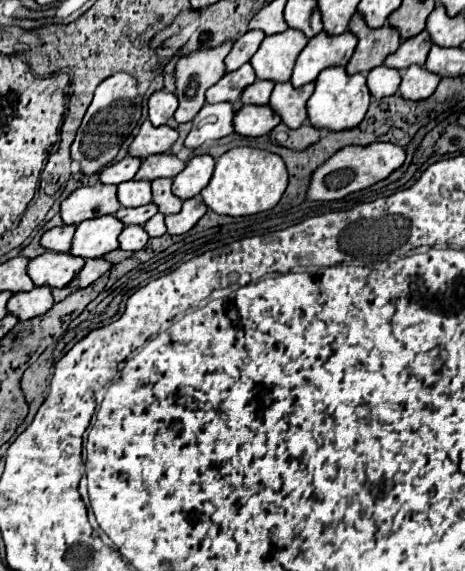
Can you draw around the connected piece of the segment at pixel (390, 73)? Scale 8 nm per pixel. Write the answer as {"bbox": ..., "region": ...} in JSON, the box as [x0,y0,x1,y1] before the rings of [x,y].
{"bbox":[368,65,400,99],"region":[[[380,65],[368,73],[368,89],[374,99],[384,99],[398,93],[400,85],[400,71],[390,69],[386,65]]]}

